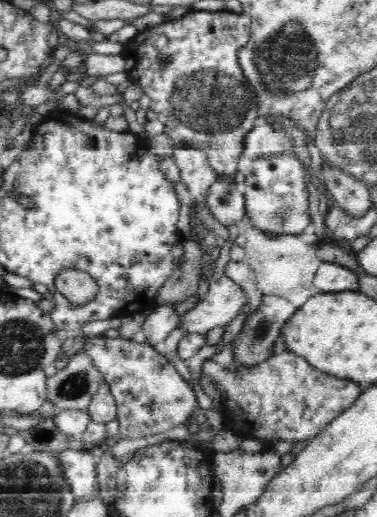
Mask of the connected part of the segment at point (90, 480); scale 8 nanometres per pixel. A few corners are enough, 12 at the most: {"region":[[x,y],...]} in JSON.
{"region":[[87,450],[58,452],[75,498],[92,498],[97,458]]}

